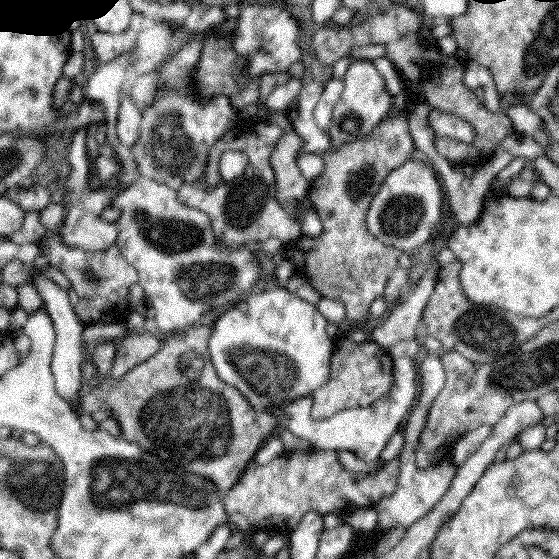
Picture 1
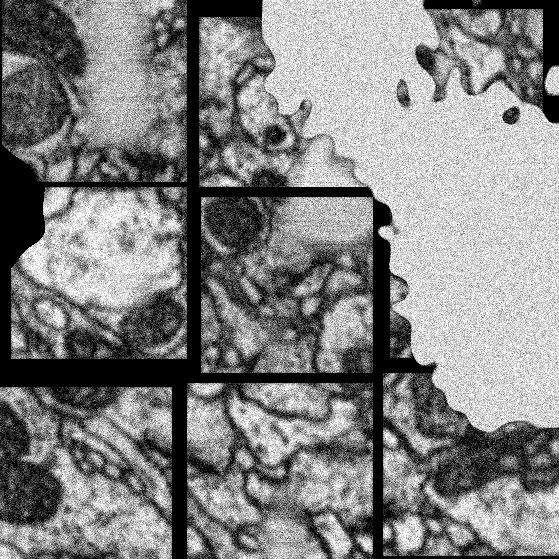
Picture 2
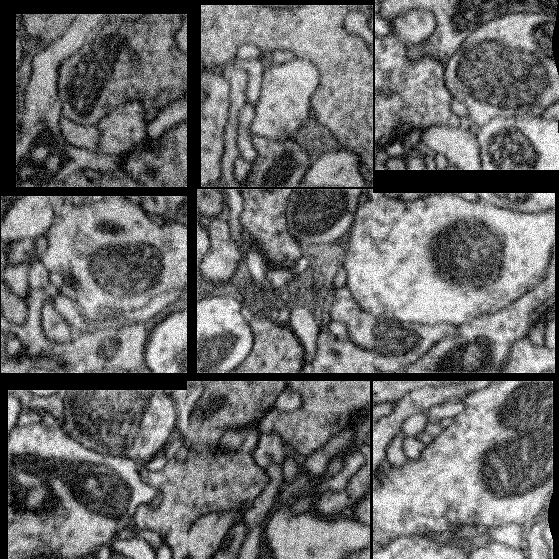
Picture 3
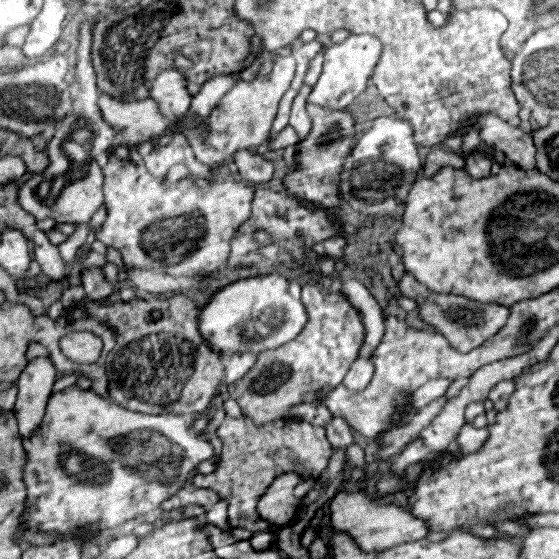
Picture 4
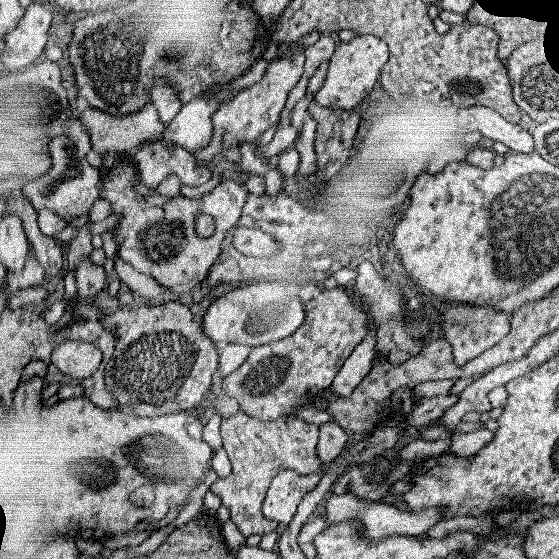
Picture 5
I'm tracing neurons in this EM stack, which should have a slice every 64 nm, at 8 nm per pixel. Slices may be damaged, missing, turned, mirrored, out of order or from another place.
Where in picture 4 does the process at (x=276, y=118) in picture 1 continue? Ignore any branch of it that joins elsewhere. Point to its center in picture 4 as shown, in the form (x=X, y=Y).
(x=258, y=170)

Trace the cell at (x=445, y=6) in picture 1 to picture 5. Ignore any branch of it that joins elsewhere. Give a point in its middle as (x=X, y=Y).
(x=457, y=1)

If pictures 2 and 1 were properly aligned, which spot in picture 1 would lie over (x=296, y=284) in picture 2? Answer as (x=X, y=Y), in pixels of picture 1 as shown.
(x=346, y=282)

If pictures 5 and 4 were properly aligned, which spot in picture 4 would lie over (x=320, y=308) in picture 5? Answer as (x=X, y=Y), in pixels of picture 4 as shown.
(x=325, y=309)

